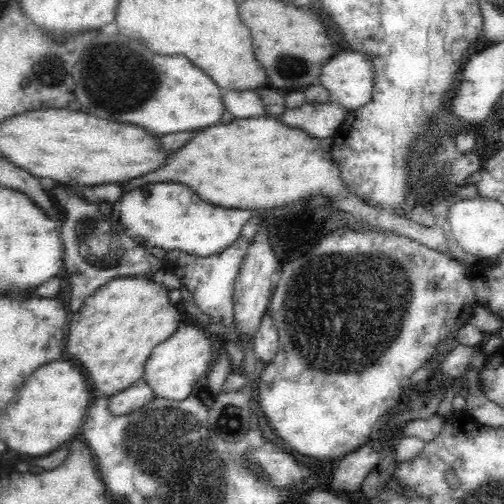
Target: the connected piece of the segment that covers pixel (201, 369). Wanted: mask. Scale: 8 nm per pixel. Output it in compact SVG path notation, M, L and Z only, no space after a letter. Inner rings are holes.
M181 324L177 332L162 341L150 354L148 362L144 366L143 378L146 384L150 385L150 389L156 397L166 398L173 401L184 400L193 390L200 384L201 379L207 374L209 368L214 362L215 352L213 346L216 345L210 334L201 329L200 326L185 326Z

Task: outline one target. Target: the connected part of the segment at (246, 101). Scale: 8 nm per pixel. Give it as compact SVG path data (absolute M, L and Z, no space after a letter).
M255 89L223 90L222 100L226 112L236 118L264 117L267 115L264 104Z

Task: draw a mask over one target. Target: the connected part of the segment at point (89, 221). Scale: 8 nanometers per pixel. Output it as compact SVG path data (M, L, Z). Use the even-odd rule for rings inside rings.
M65 188L47 189L61 212L58 228L63 244L63 261L68 281L68 308L76 314L86 298L100 286L121 276L149 276L162 268L161 261L149 249L126 234L115 220L103 214L99 205L86 201L84 197L71 195Z

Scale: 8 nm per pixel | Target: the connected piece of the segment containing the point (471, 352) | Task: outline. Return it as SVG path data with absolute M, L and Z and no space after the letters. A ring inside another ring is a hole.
M458 344L440 359L440 370L450 378L462 377L466 366L471 364L479 373L486 364L488 356L484 355L480 347Z

